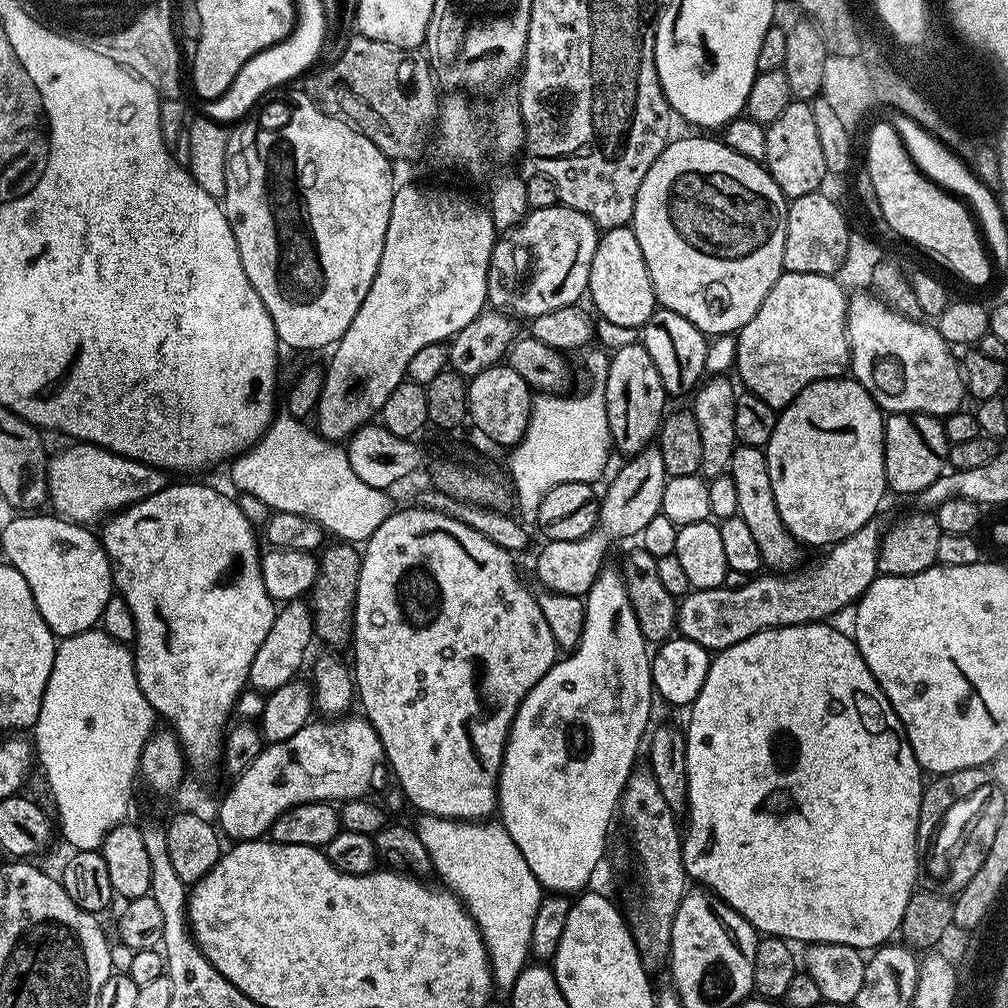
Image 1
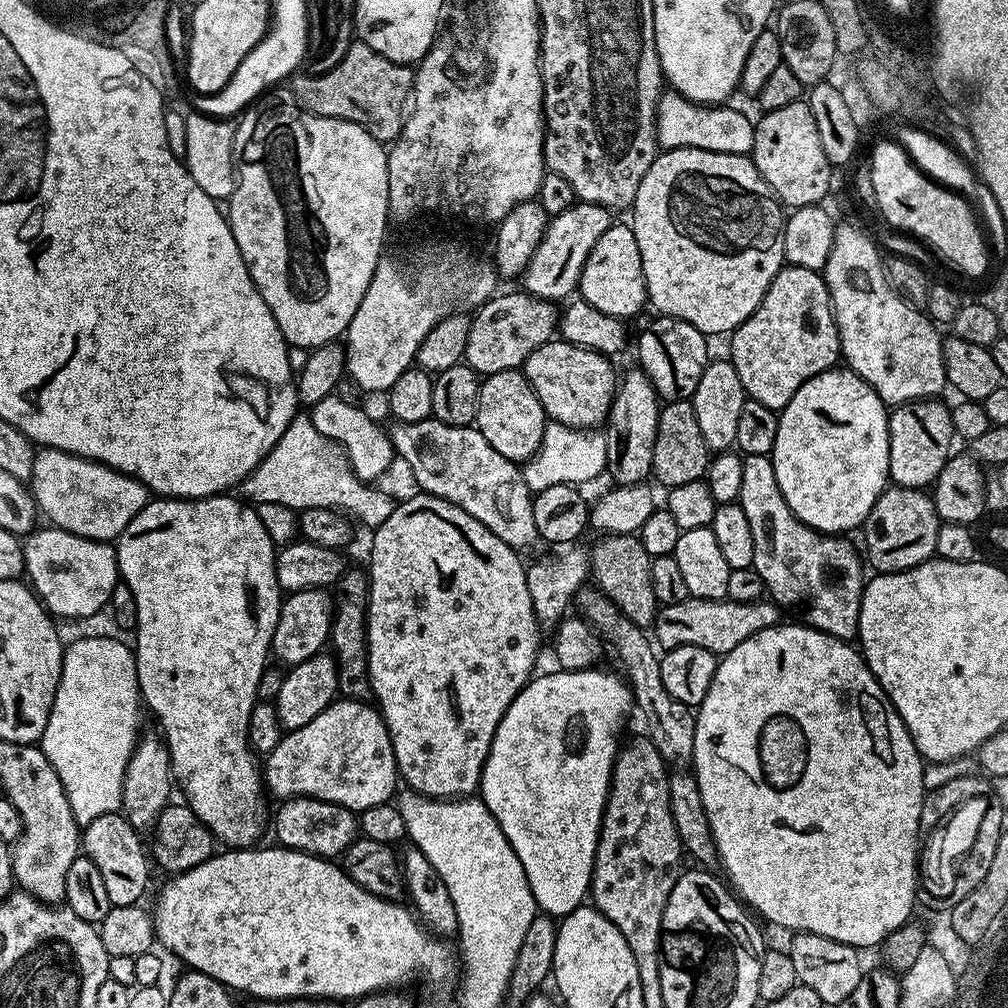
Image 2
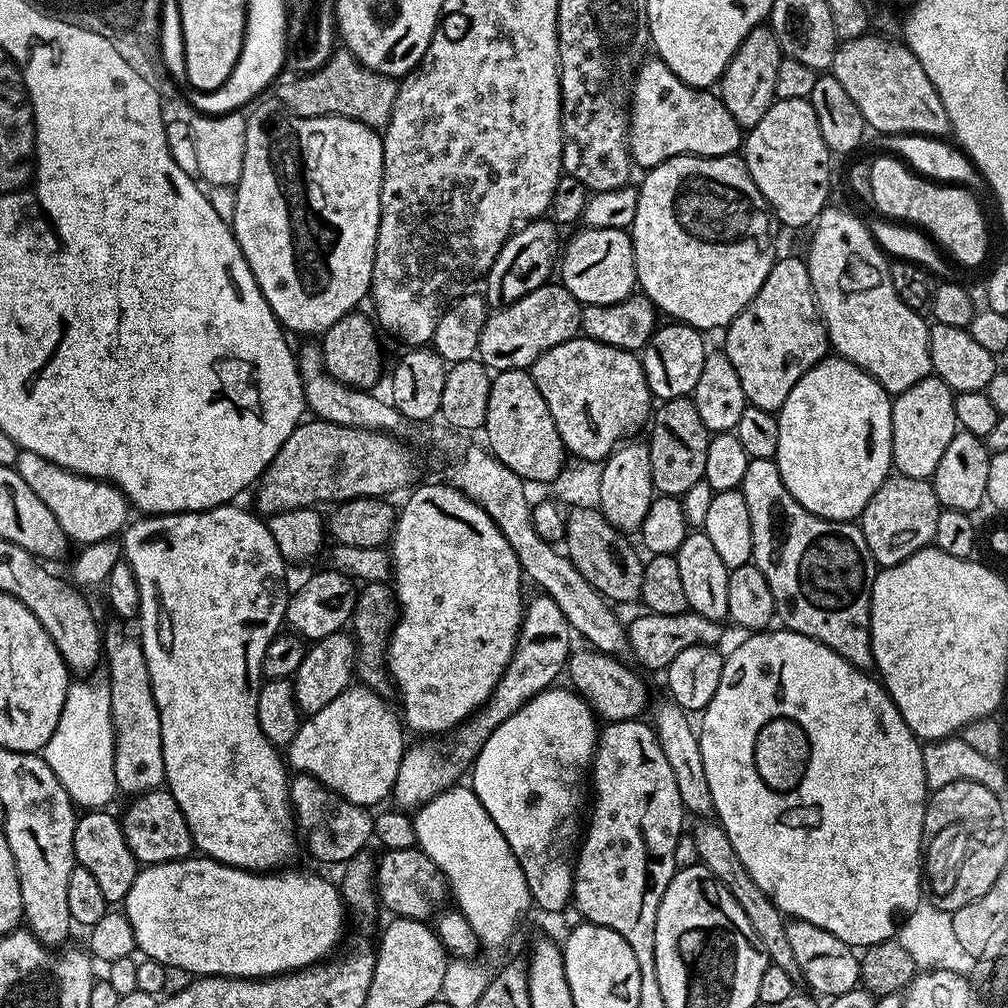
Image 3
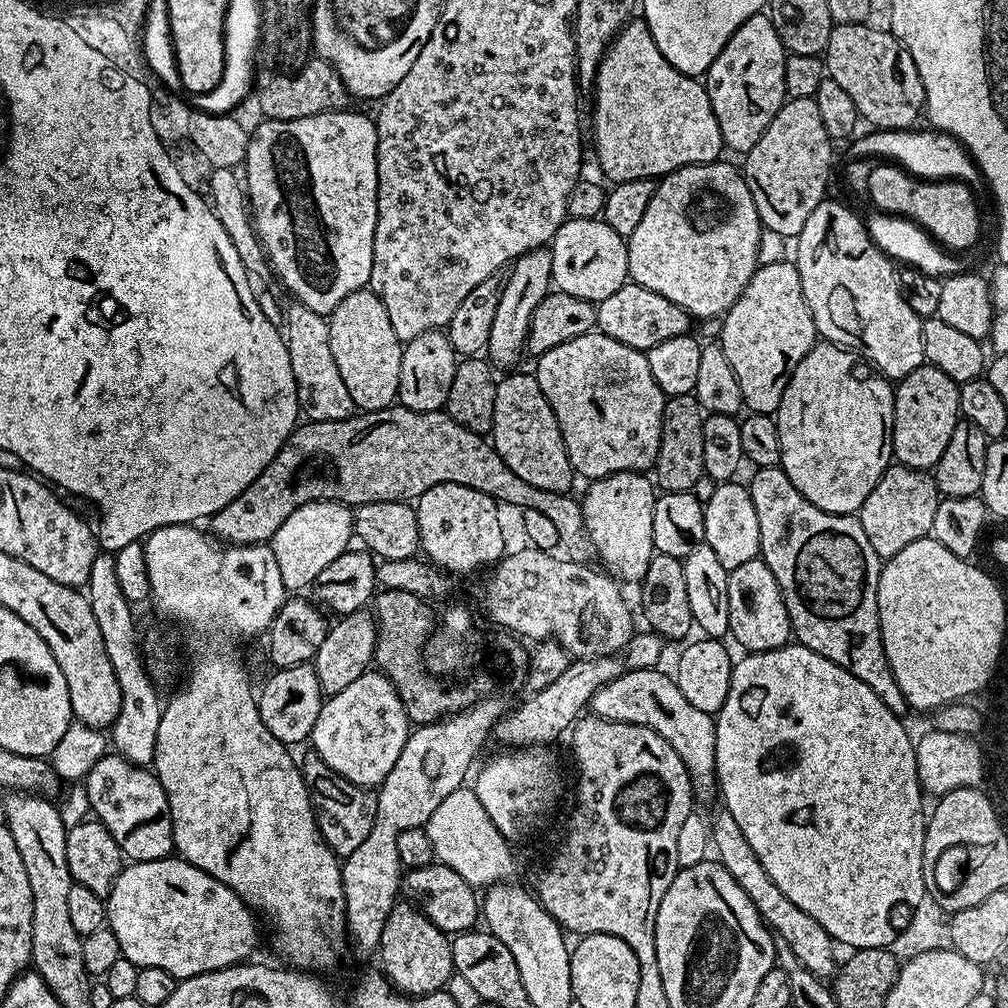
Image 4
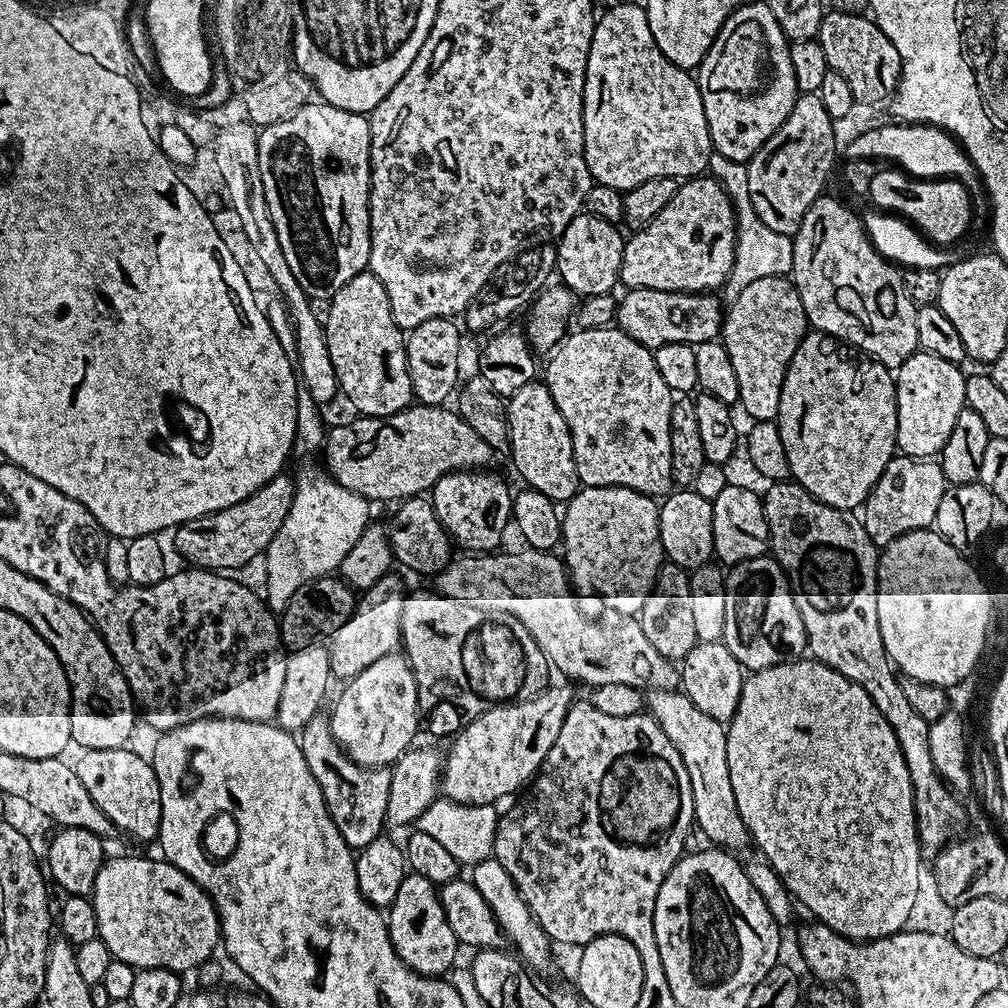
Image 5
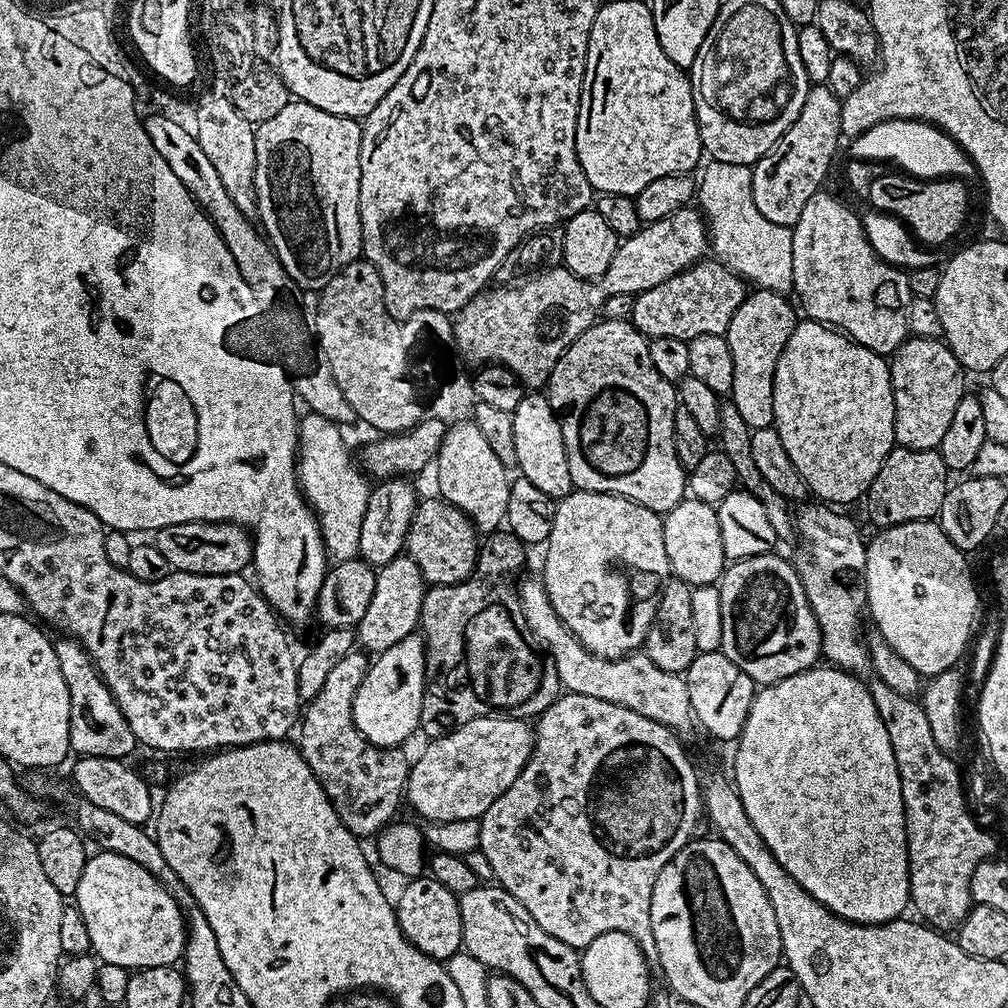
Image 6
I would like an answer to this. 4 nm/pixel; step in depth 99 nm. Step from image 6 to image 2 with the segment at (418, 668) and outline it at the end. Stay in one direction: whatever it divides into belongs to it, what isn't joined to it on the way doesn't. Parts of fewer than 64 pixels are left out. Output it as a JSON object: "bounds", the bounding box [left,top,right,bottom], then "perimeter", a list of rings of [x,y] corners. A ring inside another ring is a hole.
{"bounds":[265,700,397,814],"perimeter":[[[333,700],[314,722],[306,722],[306,726],[293,732],[285,731],[265,760],[265,789],[280,800],[313,796],[359,814],[370,806],[389,803],[397,791],[394,746],[386,722],[380,717],[379,708],[363,700]]]}

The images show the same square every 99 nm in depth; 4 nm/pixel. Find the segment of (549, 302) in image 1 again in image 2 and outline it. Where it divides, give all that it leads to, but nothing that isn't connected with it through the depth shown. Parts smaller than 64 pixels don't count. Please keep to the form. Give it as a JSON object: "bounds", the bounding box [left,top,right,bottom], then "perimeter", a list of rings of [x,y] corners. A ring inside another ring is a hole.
{"bounds":[522,202,614,301],"perimeter":[[[576,202],[557,216],[551,217],[542,242],[538,242],[530,262],[522,273],[523,291],[542,300],[567,301],[580,287],[582,266],[590,250],[594,250],[594,242],[598,242],[598,238],[606,234],[612,223],[614,216],[609,209],[583,202]]]}

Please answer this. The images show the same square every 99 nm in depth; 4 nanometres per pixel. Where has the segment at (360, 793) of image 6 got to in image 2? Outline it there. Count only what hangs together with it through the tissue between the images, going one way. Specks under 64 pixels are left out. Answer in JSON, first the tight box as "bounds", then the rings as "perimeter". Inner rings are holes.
{"bounds":[275,796,358,858],"perimeter":[[[291,796],[289,800],[280,800],[280,809],[276,812],[276,840],[275,843],[282,848],[293,848],[311,856],[325,858],[340,858],[352,843],[358,838],[358,816],[349,808],[319,800],[313,796]]]}

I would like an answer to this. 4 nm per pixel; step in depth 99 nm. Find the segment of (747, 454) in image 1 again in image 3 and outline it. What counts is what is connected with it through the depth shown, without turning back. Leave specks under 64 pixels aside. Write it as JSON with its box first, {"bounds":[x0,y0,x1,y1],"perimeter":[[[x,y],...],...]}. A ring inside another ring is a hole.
{"bounds":[738,459,878,669],"perimeter":[[[775,459],[749,460],[746,478],[742,478],[738,491],[746,498],[746,510],[750,510],[751,563],[762,570],[766,582],[770,582],[770,594],[774,594],[776,607],[775,619],[781,620],[787,631],[806,634],[806,638],[814,638],[822,642],[822,646],[830,646],[834,654],[846,658],[846,662],[855,668],[871,669],[870,598],[878,565],[870,554],[870,546],[866,546],[859,523],[827,520],[810,514],[810,510],[801,506],[790,490],[786,490]]]}

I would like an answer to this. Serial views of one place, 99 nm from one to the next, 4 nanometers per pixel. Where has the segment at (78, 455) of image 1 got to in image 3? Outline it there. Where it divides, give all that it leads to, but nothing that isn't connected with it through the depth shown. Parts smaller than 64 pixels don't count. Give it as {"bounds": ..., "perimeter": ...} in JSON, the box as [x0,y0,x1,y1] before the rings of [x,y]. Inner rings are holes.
{"bounds":[15,451,130,546],"perimeter":[[[21,451],[15,465],[16,473],[46,502],[46,506],[58,518],[58,526],[67,534],[69,541],[80,543],[80,546],[97,544],[103,540],[119,537],[129,523],[130,505],[124,493],[115,484],[107,480],[95,480],[89,476],[81,476],[79,472],[71,472],[69,468],[58,466],[54,462],[46,462],[42,454]]]}

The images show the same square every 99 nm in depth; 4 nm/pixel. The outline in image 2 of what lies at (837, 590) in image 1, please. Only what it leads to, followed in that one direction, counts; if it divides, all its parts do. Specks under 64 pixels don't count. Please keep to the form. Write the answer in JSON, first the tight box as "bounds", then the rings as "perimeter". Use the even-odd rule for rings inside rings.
{"bounds":[654,598,782,654],"perimeter":[[[689,598],[682,602],[663,605],[657,611],[654,640],[664,650],[678,646],[702,646],[702,650],[723,654],[734,650],[734,646],[739,646],[741,642],[746,642],[746,638],[758,634],[758,630],[766,630],[781,623],[780,615],[782,615],[781,609],[768,598],[759,600]]]}

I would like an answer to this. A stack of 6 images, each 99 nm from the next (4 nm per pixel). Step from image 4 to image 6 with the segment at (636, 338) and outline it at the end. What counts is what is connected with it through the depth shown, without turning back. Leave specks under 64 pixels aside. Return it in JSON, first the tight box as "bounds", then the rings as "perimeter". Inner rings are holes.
{"bounds":[630,258,746,340],"perimeter":[[[715,258],[699,260],[686,270],[675,272],[666,282],[639,293],[630,317],[632,325],[649,338],[693,340],[702,334],[727,333],[730,318],[738,314],[746,295],[746,281]]]}

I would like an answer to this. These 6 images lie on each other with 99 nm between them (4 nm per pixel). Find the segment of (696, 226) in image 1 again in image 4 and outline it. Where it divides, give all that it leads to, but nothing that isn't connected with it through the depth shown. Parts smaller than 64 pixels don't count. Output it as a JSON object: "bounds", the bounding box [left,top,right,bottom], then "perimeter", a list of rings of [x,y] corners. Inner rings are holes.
{"bounds":[626,159,762,318],"perimeter":[[[718,159],[713,164],[682,166],[663,177],[656,185],[654,198],[650,198],[650,206],[646,206],[642,222],[638,222],[634,234],[626,237],[631,283],[646,286],[646,290],[654,290],[662,294],[662,298],[670,298],[670,302],[678,302],[693,318],[723,317],[758,267],[762,231],[758,206],[754,206],[754,198],[750,198],[750,186],[746,186],[743,171],[737,165],[735,168],[724,163]]]}

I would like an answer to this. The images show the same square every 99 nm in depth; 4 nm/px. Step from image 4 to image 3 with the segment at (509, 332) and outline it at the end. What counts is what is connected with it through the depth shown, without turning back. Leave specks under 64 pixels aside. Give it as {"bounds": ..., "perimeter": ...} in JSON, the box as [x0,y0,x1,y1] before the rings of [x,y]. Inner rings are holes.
{"bounds":[487,218,562,306],"perimeter":[[[548,218],[530,220],[519,225],[504,243],[502,250],[498,250],[498,258],[494,258],[487,270],[487,299],[497,300],[495,303],[500,306],[507,305],[549,283],[557,271],[558,261],[562,255],[559,231],[561,232],[561,229]]]}

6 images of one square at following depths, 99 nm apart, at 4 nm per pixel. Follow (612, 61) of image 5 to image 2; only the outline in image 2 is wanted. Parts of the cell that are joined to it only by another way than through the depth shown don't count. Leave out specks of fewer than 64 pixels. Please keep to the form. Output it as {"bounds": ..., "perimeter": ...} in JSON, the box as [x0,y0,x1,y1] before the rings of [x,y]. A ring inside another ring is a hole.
{"bounds":[656,90,756,156],"perimeter":[[[664,90],[656,104],[656,143],[661,149],[697,148],[714,150],[718,154],[751,156],[756,125],[753,117],[729,106],[695,104],[680,92]]]}

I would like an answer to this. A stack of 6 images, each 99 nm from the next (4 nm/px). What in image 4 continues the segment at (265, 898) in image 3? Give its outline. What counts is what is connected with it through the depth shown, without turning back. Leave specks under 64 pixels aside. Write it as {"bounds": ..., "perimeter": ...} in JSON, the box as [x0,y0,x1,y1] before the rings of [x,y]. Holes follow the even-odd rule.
{"bounds":[106,858,257,982],"perimeter":[[[179,858],[138,860],[121,867],[106,898],[106,907],[106,924],[114,930],[114,938],[118,938],[121,957],[129,959],[139,969],[166,970],[166,974],[178,982],[228,968],[231,964],[245,963],[256,948],[257,917],[248,903],[237,892],[230,890],[230,886],[206,874],[206,870],[198,870],[198,866]]]}

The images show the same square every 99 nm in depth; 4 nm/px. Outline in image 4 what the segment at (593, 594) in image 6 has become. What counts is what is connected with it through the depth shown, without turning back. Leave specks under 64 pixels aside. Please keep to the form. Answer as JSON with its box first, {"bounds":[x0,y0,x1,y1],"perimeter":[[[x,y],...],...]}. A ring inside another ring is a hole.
{"bounds":[580,472,657,581],"perimeter":[[[616,472],[613,476],[591,481],[587,487],[580,509],[595,559],[600,559],[604,563],[601,564],[603,571],[617,581],[643,580],[654,555],[652,535],[657,485],[642,472]]]}

